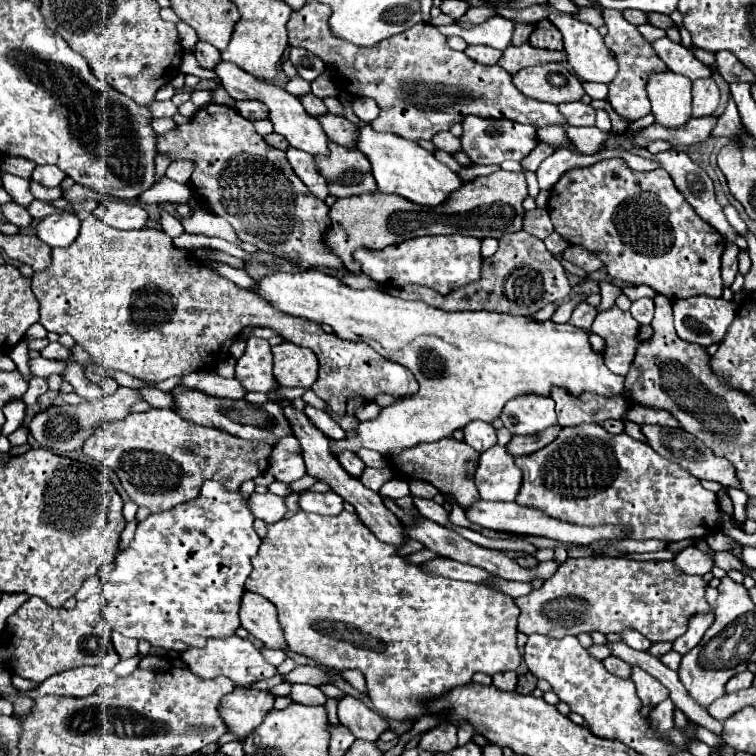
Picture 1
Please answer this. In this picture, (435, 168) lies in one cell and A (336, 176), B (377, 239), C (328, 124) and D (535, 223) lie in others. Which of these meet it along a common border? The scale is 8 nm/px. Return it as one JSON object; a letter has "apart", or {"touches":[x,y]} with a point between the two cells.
{"A":{"touches":[371,166]},"B":{"touches":[415,202]},"C":{"touches":[356,137]},"D":"apart"}

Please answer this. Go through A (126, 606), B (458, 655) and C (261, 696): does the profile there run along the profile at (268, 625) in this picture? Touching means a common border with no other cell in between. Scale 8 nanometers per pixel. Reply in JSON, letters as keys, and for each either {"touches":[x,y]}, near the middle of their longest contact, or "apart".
{"A":{"touches":[239,609]},"B":{"touches":[282,626]},"C":"apart"}

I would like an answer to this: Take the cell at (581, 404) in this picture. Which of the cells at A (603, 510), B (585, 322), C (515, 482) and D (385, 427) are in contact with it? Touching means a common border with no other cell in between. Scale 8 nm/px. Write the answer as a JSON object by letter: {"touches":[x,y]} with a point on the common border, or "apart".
{"A":{"touches":[582,423]},"B":"apart","C":"apart","D":{"touches":[583,391]}}

